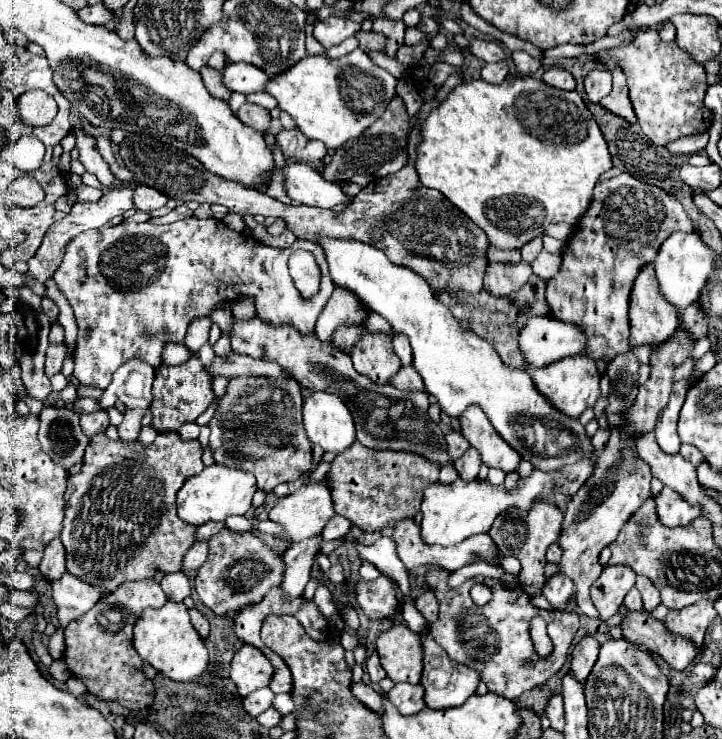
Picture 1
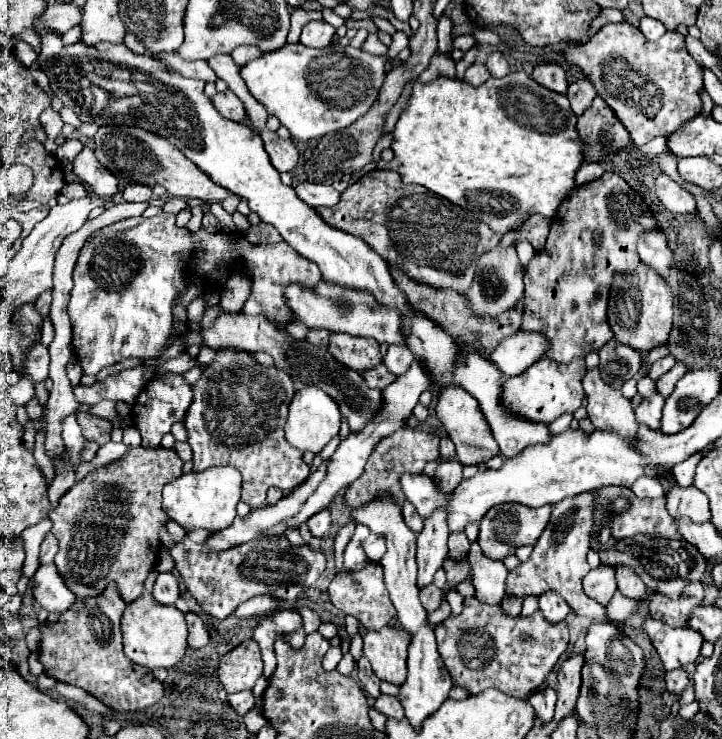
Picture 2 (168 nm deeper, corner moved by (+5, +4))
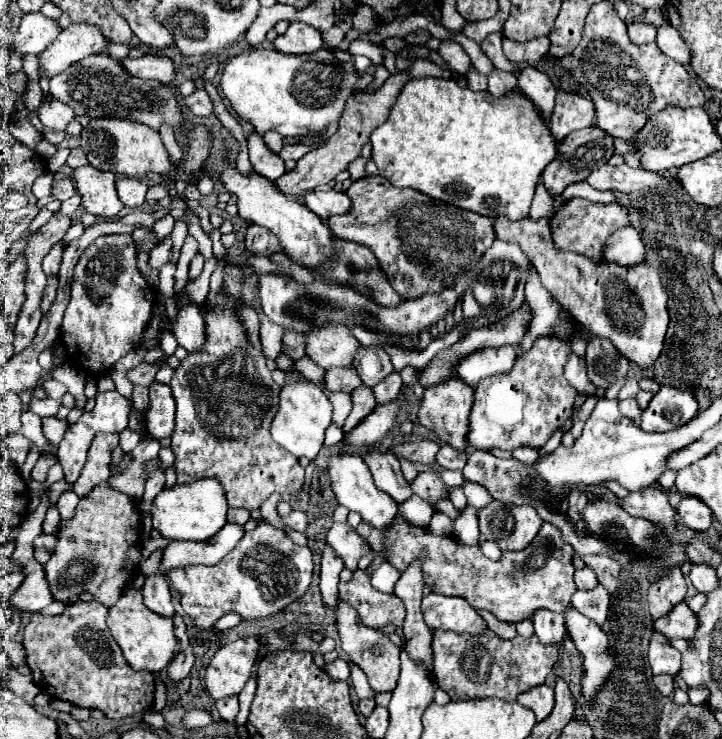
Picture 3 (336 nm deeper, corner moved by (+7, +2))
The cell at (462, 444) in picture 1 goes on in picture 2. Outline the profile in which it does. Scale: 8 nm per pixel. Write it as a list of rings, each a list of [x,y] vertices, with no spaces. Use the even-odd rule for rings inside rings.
[[[448,436],[440,438],[440,460],[452,460],[456,458],[456,450],[454,450],[454,442],[450,442]]]

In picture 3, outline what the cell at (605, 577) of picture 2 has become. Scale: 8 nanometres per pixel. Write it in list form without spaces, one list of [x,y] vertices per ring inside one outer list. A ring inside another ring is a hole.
[[[588,566],[574,572],[574,582],[576,582],[576,588],[580,588],[580,590],[588,590],[588,588],[594,588],[598,584],[594,570]]]

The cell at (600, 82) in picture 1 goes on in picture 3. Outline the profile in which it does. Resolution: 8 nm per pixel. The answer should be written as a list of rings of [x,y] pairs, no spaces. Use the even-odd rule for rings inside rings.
[[[560,92],[550,120],[550,132],[560,144],[570,132],[594,124],[594,104],[580,94]]]

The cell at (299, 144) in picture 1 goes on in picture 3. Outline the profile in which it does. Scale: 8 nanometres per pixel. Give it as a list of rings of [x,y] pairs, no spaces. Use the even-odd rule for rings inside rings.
[[[252,132],[248,138],[248,154],[250,154],[250,162],[252,162],[252,170],[268,180],[276,180],[280,178],[286,170],[284,170],[284,162],[280,156],[274,156],[264,140]]]

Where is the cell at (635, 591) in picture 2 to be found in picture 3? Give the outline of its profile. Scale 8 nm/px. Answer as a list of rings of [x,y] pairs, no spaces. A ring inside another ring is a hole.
[[[584,554],[580,556],[584,560],[586,566],[594,568],[598,582],[608,590],[608,592],[616,592],[618,586],[618,574],[620,574],[620,564],[616,564],[612,558],[606,556],[596,556],[596,554]]]

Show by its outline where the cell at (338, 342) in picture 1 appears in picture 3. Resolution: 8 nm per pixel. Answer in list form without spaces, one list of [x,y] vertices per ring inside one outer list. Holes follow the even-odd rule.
[[[284,332],[284,344],[282,344],[282,352],[286,356],[292,356],[292,358],[302,358],[306,354],[304,350],[304,336],[298,334],[298,332]]]

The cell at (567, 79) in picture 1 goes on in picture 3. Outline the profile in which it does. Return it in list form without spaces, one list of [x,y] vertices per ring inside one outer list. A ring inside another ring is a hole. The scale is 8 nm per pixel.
[[[526,66],[518,76],[518,90],[524,96],[528,96],[528,100],[532,100],[536,112],[540,112],[540,118],[548,122],[552,116],[554,98],[556,98],[554,82],[550,82],[550,78],[538,68]]]

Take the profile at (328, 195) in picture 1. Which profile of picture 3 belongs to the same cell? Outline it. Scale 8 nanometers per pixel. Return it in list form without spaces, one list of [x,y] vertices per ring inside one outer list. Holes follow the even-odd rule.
[[[312,190],[304,196],[304,202],[306,202],[308,210],[312,210],[322,220],[326,220],[330,216],[346,214],[352,208],[350,198],[344,192],[336,192],[336,190],[326,190],[326,192]]]

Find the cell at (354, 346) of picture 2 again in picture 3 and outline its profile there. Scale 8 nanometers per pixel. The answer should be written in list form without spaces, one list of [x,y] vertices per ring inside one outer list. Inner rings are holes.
[[[326,322],[306,334],[306,354],[324,370],[338,366],[350,368],[358,346],[358,340],[342,324]]]

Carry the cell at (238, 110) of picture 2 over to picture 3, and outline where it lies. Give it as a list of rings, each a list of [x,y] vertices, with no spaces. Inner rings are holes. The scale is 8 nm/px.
[[[196,90],[194,94],[184,98],[184,106],[194,114],[194,116],[210,116],[212,114],[212,100],[208,98],[206,90]]]

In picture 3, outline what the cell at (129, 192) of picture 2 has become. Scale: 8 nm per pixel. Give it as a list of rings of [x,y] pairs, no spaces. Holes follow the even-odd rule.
[[[138,178],[116,180],[116,192],[118,192],[118,198],[124,202],[124,206],[130,206],[130,208],[142,206],[146,190],[148,190],[148,184],[144,180],[138,180]]]

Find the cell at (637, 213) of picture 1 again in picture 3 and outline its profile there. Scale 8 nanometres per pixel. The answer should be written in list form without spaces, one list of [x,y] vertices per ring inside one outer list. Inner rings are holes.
[[[572,198],[568,200],[552,218],[550,218],[550,228],[552,228],[552,238],[554,244],[560,250],[570,250],[570,252],[580,252],[588,256],[594,262],[602,260],[604,252],[604,242],[622,226],[628,224],[628,210],[622,208],[620,204],[594,204],[584,198]]]

